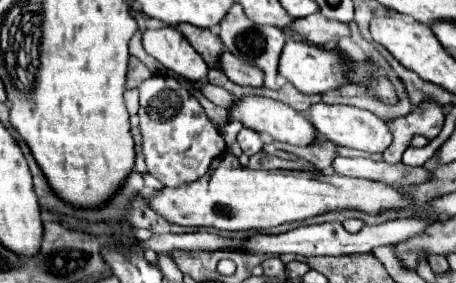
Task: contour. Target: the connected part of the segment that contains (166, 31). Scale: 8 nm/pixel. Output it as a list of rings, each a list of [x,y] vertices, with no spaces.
[[[174,26],[146,30],[144,48],[168,70],[174,70],[176,74],[188,80],[204,80],[210,70],[202,60],[202,56],[190,46],[184,34]]]

